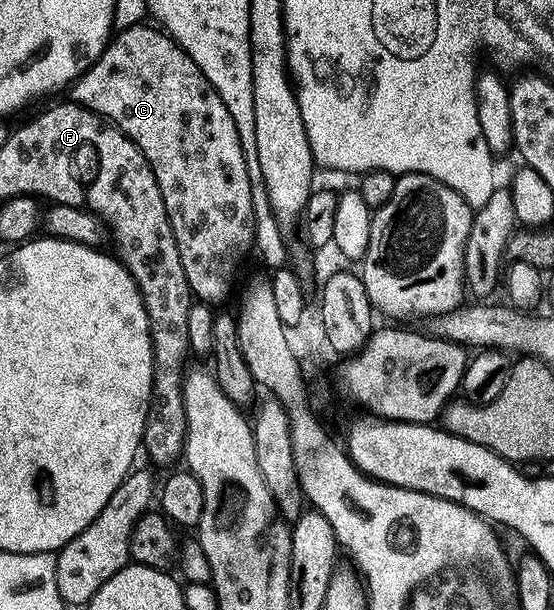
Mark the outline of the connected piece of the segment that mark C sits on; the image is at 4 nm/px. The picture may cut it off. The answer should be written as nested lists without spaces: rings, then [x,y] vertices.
[[[134,25],[119,37],[117,34],[102,56],[73,82],[72,101],[115,125],[125,137],[136,143],[144,159],[148,159],[164,199],[168,223],[172,223],[172,235],[178,244],[180,263],[184,263],[190,292],[199,302],[218,307],[221,301],[229,299],[234,289],[234,272],[245,259],[246,248],[250,249],[255,240],[252,188],[245,167],[245,155],[240,135],[236,135],[236,123],[232,115],[228,115],[224,99],[220,99],[189,55],[165,32],[154,29]]]

